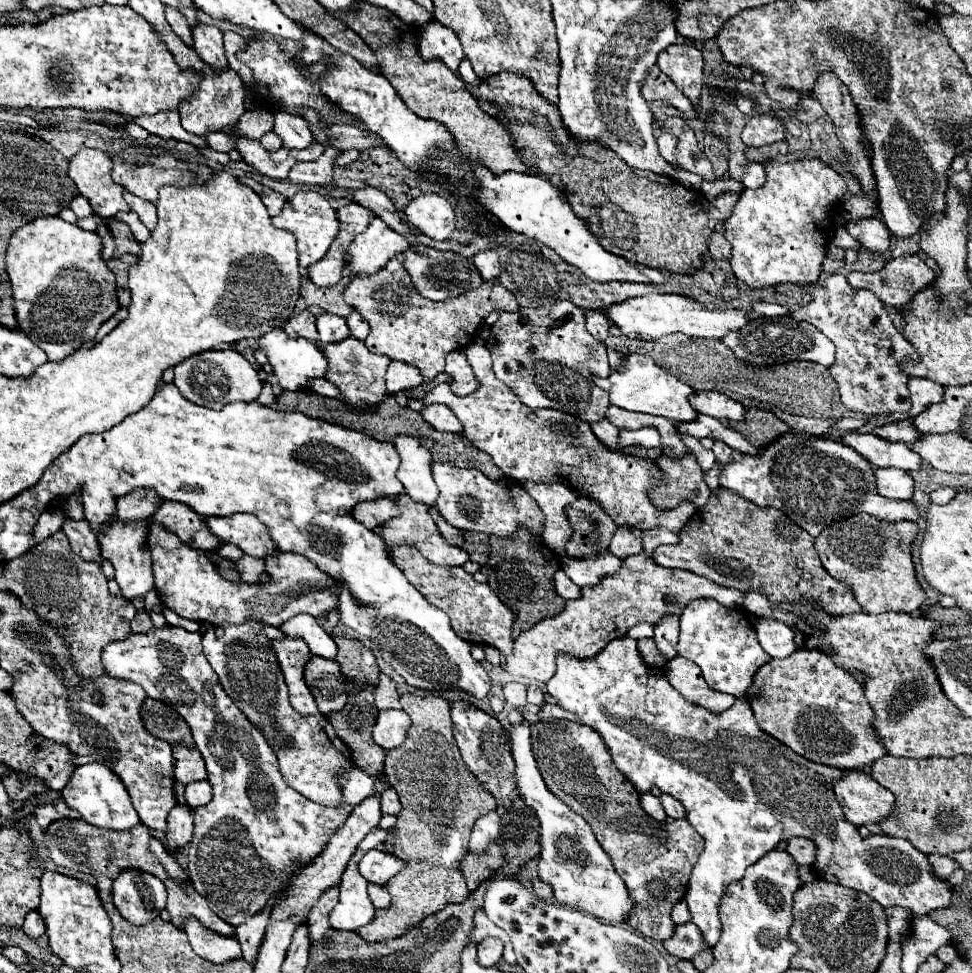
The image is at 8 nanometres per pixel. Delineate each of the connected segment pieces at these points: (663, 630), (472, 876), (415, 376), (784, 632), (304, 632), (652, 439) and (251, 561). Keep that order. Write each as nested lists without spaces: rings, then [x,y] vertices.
[[[667,614],[667,618],[663,618],[663,622],[659,622],[659,626],[655,626],[655,642],[659,652],[665,658],[675,658],[677,656],[677,638],[679,638],[679,614]]]
[[[491,844],[487,848],[487,854],[481,854],[481,856],[467,854],[461,862],[461,872],[467,880],[469,892],[477,890],[483,880],[489,880],[499,870],[501,864],[503,864],[503,854],[497,844]]]
[[[391,362],[385,374],[387,380],[387,392],[395,394],[399,390],[413,390],[423,382],[423,376],[415,366],[403,364],[403,362]]]
[[[757,618],[755,632],[761,642],[761,648],[771,658],[787,658],[797,650],[795,632],[775,618]]]
[[[299,614],[295,618],[289,618],[287,622],[281,624],[281,630],[289,638],[303,638],[307,642],[311,654],[315,654],[315,656],[335,658],[335,654],[337,654],[337,646],[333,642],[333,638],[309,614]]]
[[[639,428],[639,430],[621,430],[623,448],[631,446],[631,440],[643,440],[645,448],[661,448],[661,436],[657,428]]]
[[[243,554],[237,562],[235,562],[239,574],[241,574],[241,582],[247,582],[247,584],[255,584],[259,582],[259,574],[263,572],[265,568],[265,560],[263,558],[251,558],[247,554]]]

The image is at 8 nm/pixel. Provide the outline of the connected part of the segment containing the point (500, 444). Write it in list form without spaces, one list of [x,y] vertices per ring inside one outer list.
[[[469,344],[465,348],[465,356],[469,358],[481,386],[473,394],[459,398],[453,396],[447,384],[437,384],[435,390],[423,398],[423,404],[437,402],[449,406],[463,424],[463,436],[479,450],[491,454],[493,462],[505,476],[519,482],[557,482],[571,490],[585,488],[599,500],[617,526],[635,526],[639,530],[663,526],[671,532],[681,532],[687,520],[695,514],[695,506],[691,502],[681,502],[679,508],[667,512],[649,502],[647,488],[655,486],[663,476],[651,460],[625,456],[605,448],[591,432],[591,426],[571,414],[557,410],[529,410],[521,404],[519,398],[495,378],[491,352],[483,344]]]

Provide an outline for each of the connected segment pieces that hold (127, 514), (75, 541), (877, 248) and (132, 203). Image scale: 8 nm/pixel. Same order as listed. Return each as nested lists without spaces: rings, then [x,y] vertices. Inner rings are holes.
[[[131,490],[117,500],[117,516],[121,520],[149,520],[161,502],[163,498],[159,498],[159,494],[155,494],[153,490]]]
[[[65,520],[63,528],[65,536],[69,538],[71,550],[75,554],[79,554],[83,560],[103,560],[101,552],[99,552],[99,544],[97,544],[97,536],[95,532],[87,526],[85,520],[75,522],[75,520]]]
[[[867,218],[867,220],[859,220],[855,226],[845,224],[845,228],[861,244],[863,250],[879,252],[879,254],[889,252],[891,232],[887,230],[887,226],[881,220]]]
[[[125,192],[125,202],[139,216],[139,220],[147,226],[147,230],[153,230],[155,228],[155,224],[157,224],[157,212],[155,212],[155,204],[153,202],[139,200],[131,192]]]

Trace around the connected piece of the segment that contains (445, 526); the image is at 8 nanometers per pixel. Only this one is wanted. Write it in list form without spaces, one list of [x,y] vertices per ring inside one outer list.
[[[431,506],[429,510],[431,510],[431,516],[433,516],[435,524],[439,526],[439,532],[443,534],[443,538],[445,538],[449,544],[453,544],[453,546],[463,546],[463,532],[461,532],[459,528],[451,526],[451,524],[439,514],[439,510],[437,510],[435,506]]]

